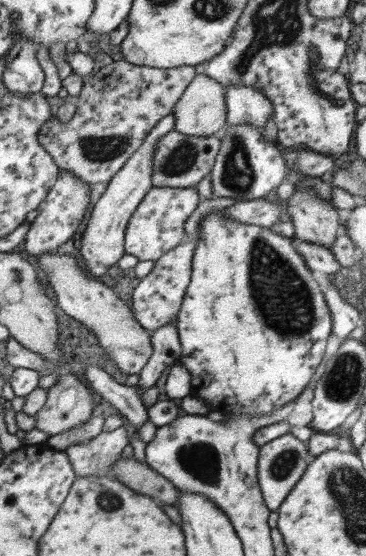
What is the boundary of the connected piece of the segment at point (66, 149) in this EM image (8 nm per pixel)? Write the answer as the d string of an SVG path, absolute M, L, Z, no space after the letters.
M123 59L101 66L96 73L84 78L79 96L74 100L76 105L74 115L69 121L59 122L51 118L48 123L43 123L39 127L39 145L43 146L51 156L58 171L67 171L73 177L90 185L109 181L129 156L141 147L141 143L147 137L147 133L155 127L155 123L172 113L172 107L177 102L177 98L195 73L194 66L159 69L139 67Z

